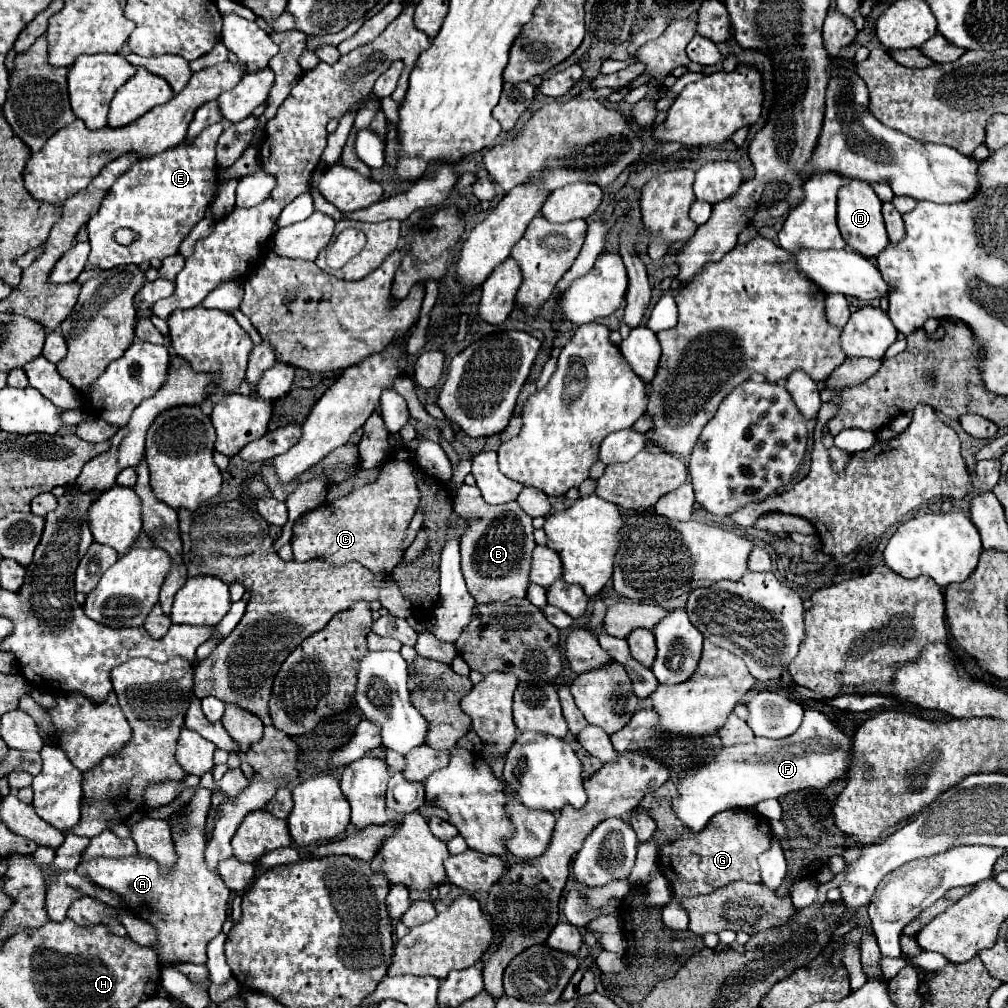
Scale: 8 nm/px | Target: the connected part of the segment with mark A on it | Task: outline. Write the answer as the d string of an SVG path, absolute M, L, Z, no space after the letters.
M197 788L193 798L187 802L183 816L171 816L171 836L175 844L177 862L163 872L153 858L133 854L127 858L93 858L83 860L77 866L81 876L91 878L99 888L117 894L125 902L125 912L149 922L157 930L157 944L153 950L159 954L163 964L205 964L205 946L213 940L225 922L227 902L231 890L225 886L221 876L205 866L205 820L211 808L211 790Z

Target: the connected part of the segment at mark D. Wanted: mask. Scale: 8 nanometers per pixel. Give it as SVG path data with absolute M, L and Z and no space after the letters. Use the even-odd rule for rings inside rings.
M851 178L847 184L841 186L841 190L837 194L837 224L839 224L843 240L853 250L857 250L859 254L863 254L867 258L875 258L889 244L883 216L881 216L881 200L875 194L875 190L871 188L871 184L867 184L867 182Z

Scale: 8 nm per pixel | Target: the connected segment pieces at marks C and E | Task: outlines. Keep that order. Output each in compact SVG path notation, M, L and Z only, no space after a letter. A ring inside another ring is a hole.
M387 462L375 482L349 492L333 502L325 502L301 514L293 526L291 548L299 562L325 558L335 566L361 562L371 572L389 574L403 558L401 540L419 504L419 490L409 462Z
M217 122L205 128L193 142L179 144L157 156L143 158L131 166L129 172L107 192L99 212L87 222L89 230L89 266L115 268L121 264L141 264L149 258L165 258L177 254L181 240L201 220L205 206L211 204L217 192L218 174L215 174L215 144L223 132ZM117 228L129 228L137 234L137 240L129 246L119 246L113 240Z

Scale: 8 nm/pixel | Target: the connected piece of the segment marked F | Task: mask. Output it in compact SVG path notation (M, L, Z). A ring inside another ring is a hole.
M809 708L805 710L799 730L789 738L755 738L747 744L723 746L705 766L685 770L685 774L677 778L679 796L671 798L671 808L689 832L699 834L717 812L739 810L803 788L823 788L841 778L851 768L851 746L851 738L829 722L825 714Z

